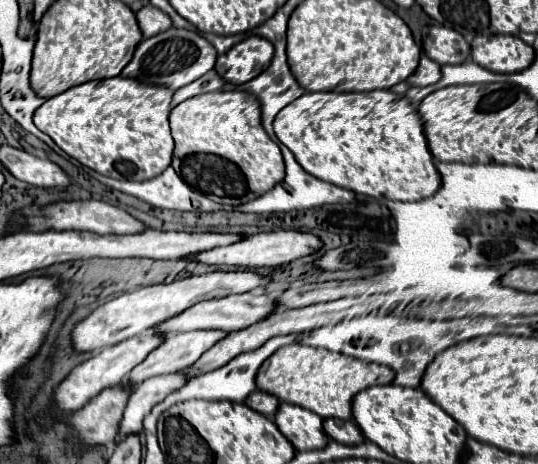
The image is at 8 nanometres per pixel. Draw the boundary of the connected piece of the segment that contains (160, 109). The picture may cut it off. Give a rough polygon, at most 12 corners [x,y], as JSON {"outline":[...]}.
{"outline":[[116,76],[34,124],[82,166],[142,182],[172,162],[172,92]]}

